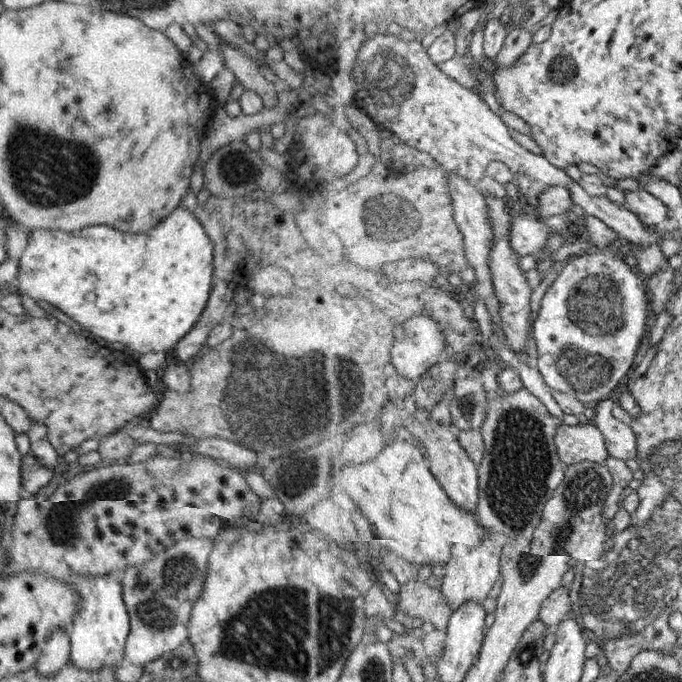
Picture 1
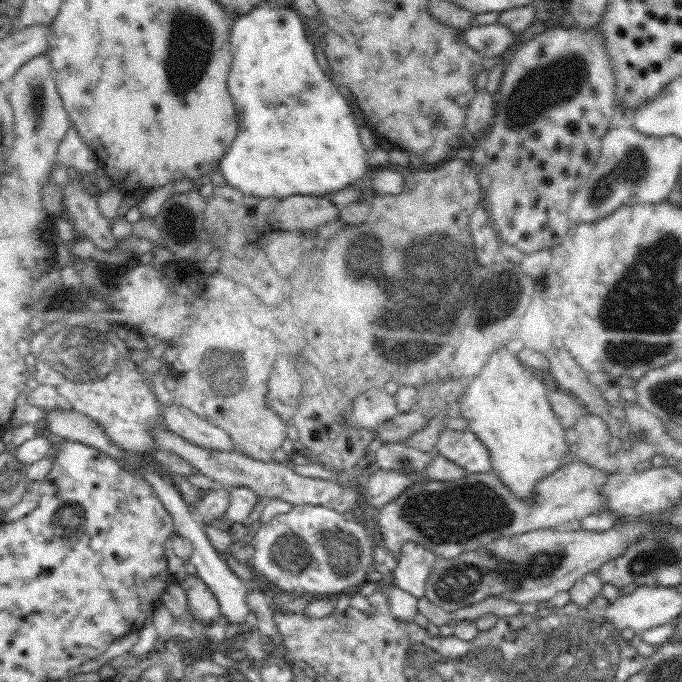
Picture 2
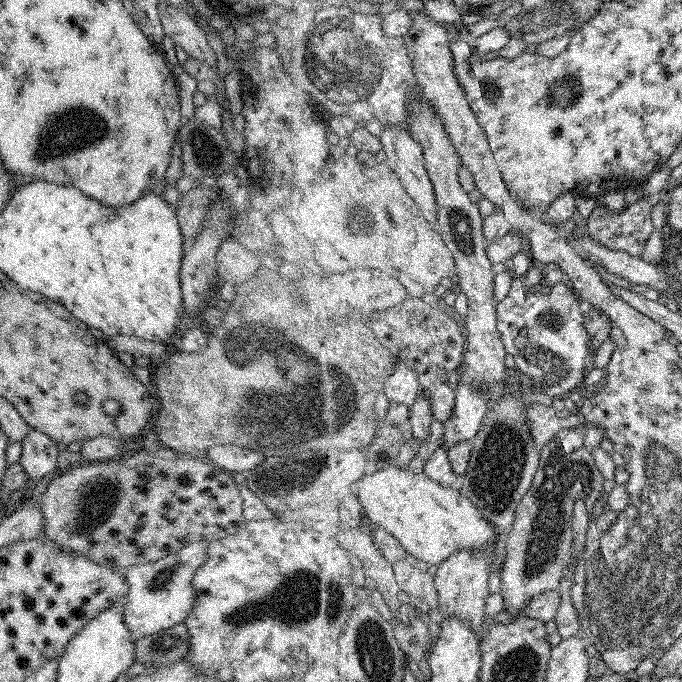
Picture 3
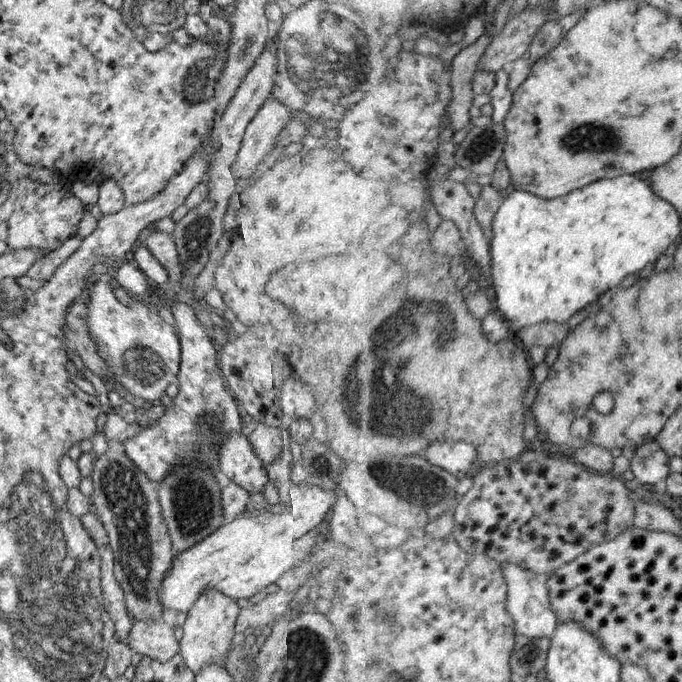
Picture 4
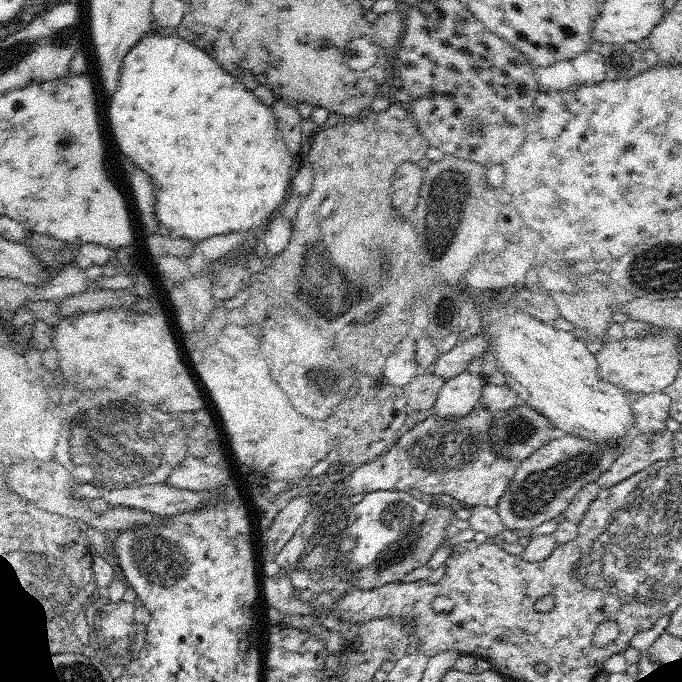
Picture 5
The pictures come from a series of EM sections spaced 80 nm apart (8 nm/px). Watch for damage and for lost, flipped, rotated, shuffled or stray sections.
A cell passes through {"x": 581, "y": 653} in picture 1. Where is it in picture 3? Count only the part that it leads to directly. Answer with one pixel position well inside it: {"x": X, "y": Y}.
{"x": 568, "y": 666}

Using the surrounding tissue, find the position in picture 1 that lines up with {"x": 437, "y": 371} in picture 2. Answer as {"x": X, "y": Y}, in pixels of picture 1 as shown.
{"x": 370, "y": 417}

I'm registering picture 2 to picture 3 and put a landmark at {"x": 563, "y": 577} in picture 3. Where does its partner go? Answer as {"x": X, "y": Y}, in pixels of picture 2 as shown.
{"x": 561, "y": 592}

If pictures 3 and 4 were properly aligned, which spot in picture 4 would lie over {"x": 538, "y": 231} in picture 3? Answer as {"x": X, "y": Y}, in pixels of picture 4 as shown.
{"x": 122, "y": 222}

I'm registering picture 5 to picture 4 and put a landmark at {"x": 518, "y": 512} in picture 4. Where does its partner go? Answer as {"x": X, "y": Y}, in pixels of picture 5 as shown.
{"x": 465, "y": 100}

